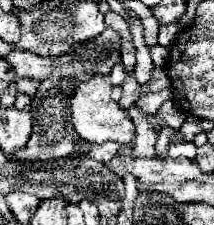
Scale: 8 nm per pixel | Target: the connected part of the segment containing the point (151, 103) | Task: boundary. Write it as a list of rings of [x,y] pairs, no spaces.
[[[163,89],[163,91],[157,91],[157,93],[149,93],[145,99],[137,101],[137,105],[139,105],[139,109],[142,109],[145,113],[153,115],[153,113],[157,113],[157,109],[159,109],[165,101],[169,101],[171,97],[173,97],[173,91],[171,91],[171,89]]]

